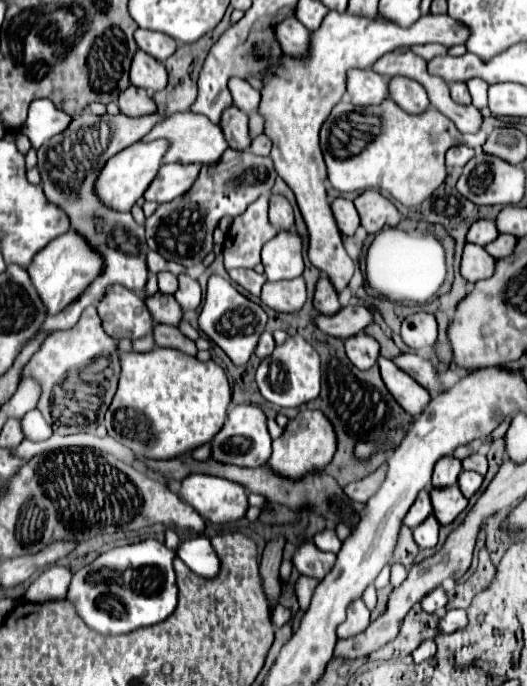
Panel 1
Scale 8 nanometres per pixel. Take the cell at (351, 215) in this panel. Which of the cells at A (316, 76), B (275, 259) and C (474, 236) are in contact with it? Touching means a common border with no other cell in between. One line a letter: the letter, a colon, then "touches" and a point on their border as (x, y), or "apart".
A: touches (334, 217)
B: apart
C: apart

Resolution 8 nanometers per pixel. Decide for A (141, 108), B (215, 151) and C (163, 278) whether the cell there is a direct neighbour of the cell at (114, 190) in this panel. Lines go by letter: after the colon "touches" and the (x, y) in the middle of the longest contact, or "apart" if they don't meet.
A: apart
B: touches (157, 139)
C: apart

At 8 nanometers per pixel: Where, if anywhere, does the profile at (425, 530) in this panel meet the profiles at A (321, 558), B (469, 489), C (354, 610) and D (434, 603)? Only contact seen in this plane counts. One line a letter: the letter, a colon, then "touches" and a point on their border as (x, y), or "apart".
A: apart
B: apart
C: apart
D: apart

